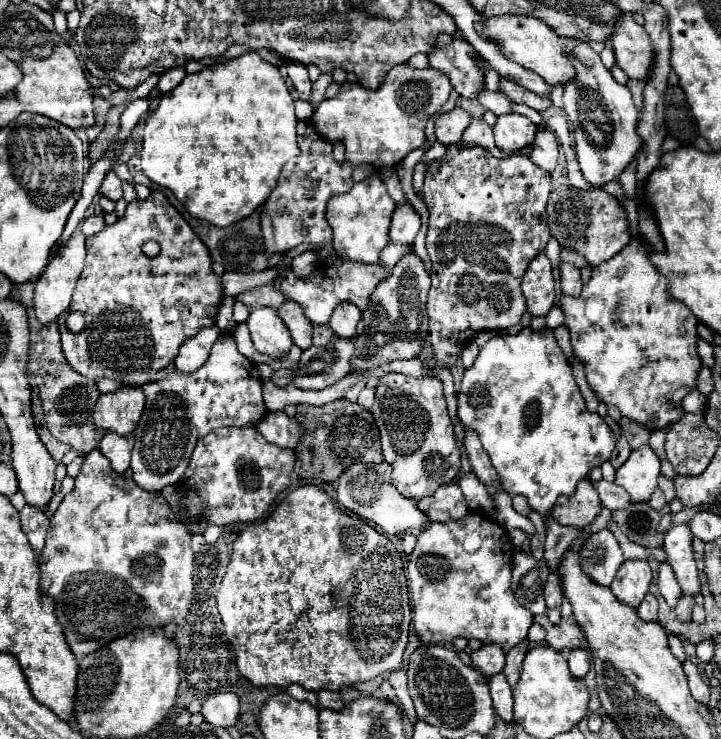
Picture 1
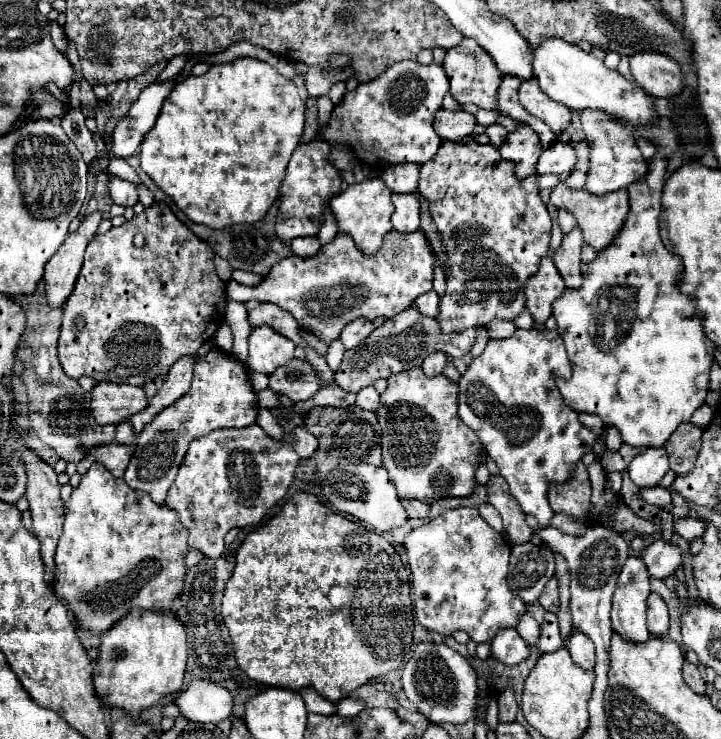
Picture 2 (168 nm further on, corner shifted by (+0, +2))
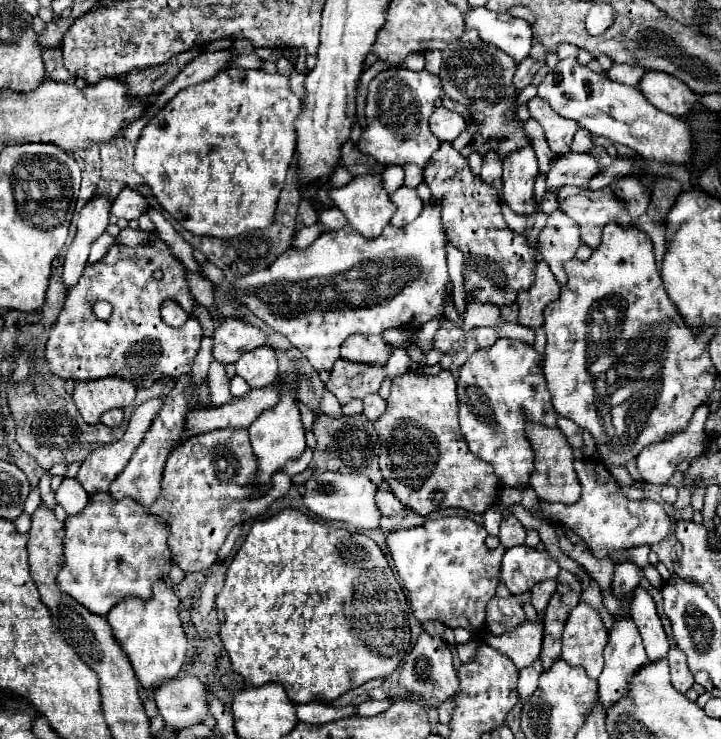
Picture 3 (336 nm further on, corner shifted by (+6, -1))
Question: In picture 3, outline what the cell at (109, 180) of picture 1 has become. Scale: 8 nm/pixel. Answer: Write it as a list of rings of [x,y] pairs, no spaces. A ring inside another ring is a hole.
[[[123,189],[117,199],[113,201],[111,205],[111,213],[115,217],[121,217],[121,219],[137,219],[141,213],[145,213],[147,209],[147,199],[139,193],[139,191],[133,191],[133,189]]]

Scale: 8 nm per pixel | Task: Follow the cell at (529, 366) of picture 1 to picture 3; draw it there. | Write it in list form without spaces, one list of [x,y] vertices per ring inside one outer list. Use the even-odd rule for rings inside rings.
[[[497,339],[491,347],[477,349],[459,371],[457,379],[457,397],[459,397],[459,427],[469,445],[469,449],[489,461],[493,471],[503,487],[511,487],[517,491],[529,489],[531,473],[535,471],[535,455],[533,447],[525,435],[527,423],[539,423],[545,427],[557,427],[557,411],[553,411],[549,389],[545,387],[545,375],[541,371],[543,355],[533,349],[533,345],[515,341],[515,339]]]

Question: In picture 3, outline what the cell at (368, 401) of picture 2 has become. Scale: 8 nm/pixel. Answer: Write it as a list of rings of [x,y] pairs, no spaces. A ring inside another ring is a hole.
[[[377,393],[367,395],[367,397],[363,399],[363,413],[367,415],[369,421],[375,421],[375,419],[385,411],[385,407],[387,407],[387,403],[385,403]]]

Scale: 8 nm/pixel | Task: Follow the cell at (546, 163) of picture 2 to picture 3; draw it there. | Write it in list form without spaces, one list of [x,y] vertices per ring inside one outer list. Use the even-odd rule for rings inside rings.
[[[569,153],[553,161],[551,171],[547,173],[547,187],[561,189],[563,185],[587,187],[589,177],[597,173],[597,161],[587,153]]]

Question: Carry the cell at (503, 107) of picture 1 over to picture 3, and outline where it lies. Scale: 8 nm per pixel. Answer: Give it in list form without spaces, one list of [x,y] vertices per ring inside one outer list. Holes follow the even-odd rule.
[[[531,57],[523,59],[523,61],[517,65],[517,71],[515,71],[515,75],[513,75],[513,87],[515,87],[515,91],[521,91],[523,87],[527,87],[527,85],[531,83],[533,75],[539,71],[539,67],[541,67],[543,63],[545,63],[545,61],[537,61],[537,59],[531,59]]]

